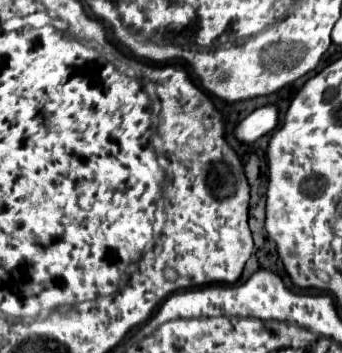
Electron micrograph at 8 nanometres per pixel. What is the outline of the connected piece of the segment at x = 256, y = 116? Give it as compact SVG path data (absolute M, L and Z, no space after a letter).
M261 106L261 108L253 110L247 118L243 118L241 122L235 124L233 136L241 144L253 144L261 136L273 132L273 128L277 128L277 124L279 124L277 108L275 106Z

